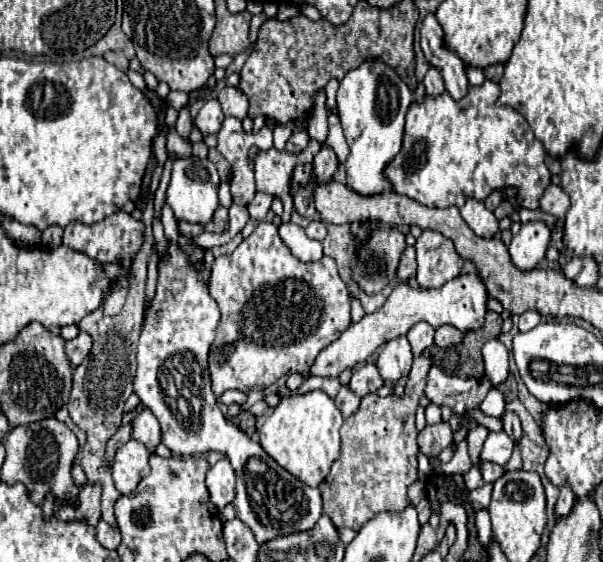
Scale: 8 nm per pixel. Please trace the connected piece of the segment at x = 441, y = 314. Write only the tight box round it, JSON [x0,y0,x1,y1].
[309,273,489,377]

